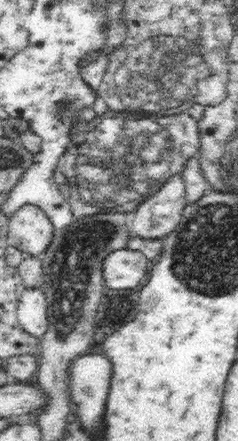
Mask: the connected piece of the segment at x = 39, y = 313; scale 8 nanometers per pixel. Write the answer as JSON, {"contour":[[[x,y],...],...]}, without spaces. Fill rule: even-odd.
{"contour":[[[26,288],[20,299],[17,309],[17,320],[25,332],[37,339],[41,339],[47,331],[49,305],[45,292],[41,288]]]}

